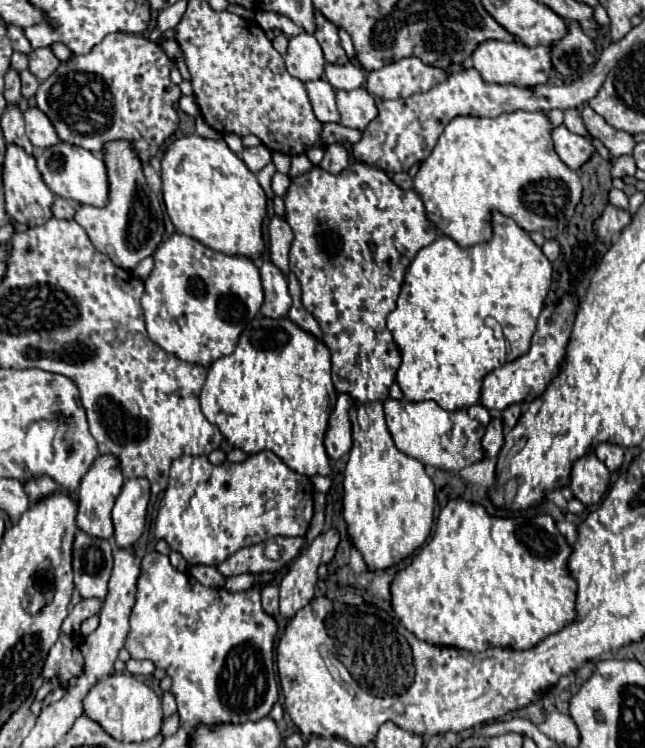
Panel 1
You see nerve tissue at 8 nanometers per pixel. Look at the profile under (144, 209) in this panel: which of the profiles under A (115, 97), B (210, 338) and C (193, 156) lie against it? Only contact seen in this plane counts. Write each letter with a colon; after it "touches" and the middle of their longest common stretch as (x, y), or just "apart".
A: touches (129, 144)
B: touches (156, 248)
C: touches (161, 202)

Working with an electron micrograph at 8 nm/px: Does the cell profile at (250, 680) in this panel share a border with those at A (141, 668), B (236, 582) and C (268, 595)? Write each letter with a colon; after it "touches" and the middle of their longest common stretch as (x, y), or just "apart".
A: touches (144, 659)
B: touches (238, 591)
C: touches (263, 607)

